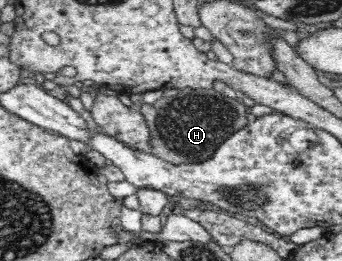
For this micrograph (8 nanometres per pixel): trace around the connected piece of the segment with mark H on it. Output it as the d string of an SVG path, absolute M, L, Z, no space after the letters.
M214 88L181 89L177 95L161 97L153 104L139 104L150 136L150 153L172 164L203 162L233 132L247 122L247 111L239 99L229 98Z

